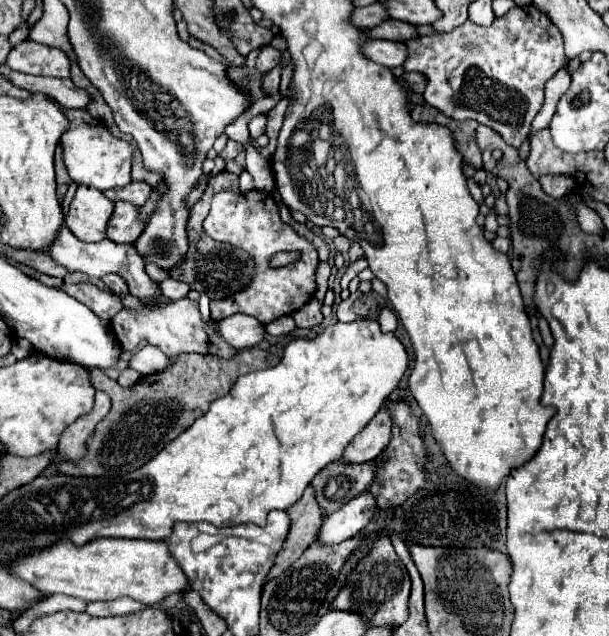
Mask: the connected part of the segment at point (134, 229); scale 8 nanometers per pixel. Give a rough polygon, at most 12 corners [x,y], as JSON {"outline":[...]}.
{"outline":[[117,201],[107,227],[113,243],[135,243],[145,225],[139,207]]}

